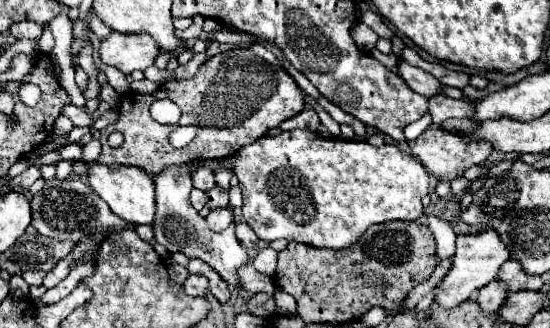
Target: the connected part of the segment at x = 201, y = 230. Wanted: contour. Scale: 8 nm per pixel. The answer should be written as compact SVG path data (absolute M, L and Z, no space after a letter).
M186 165L178 167L168 167L154 179L156 185L156 221L154 221L154 239L168 249L168 253L184 253L188 257L198 257L212 265L214 271L220 273L220 277L230 283L240 287L238 277L236 277L236 267L244 265L248 259L246 249L238 243L234 229L226 229L222 233L210 231L206 227L206 219L194 211L190 205L190 191L192 191L192 179L190 173L186 171Z

